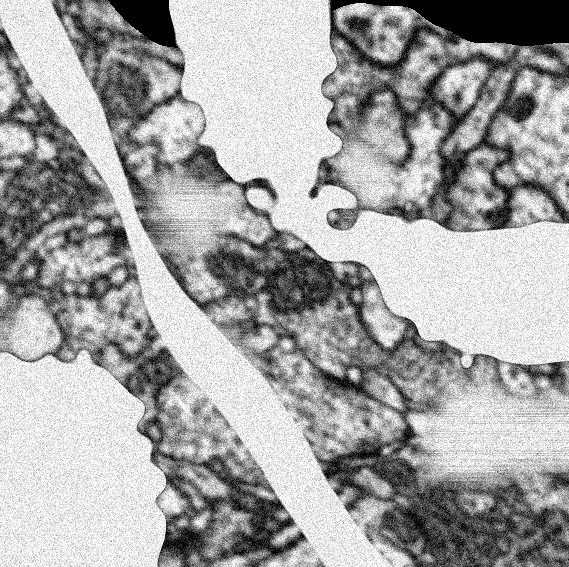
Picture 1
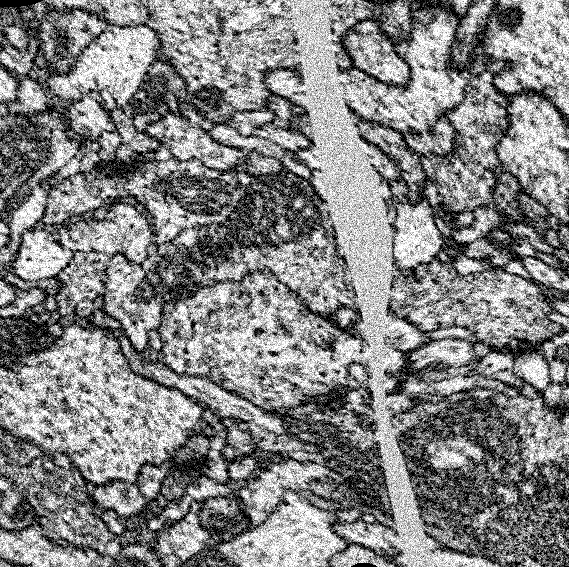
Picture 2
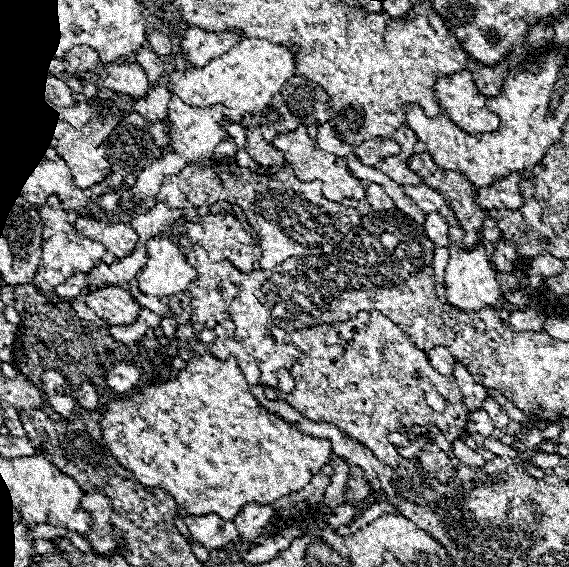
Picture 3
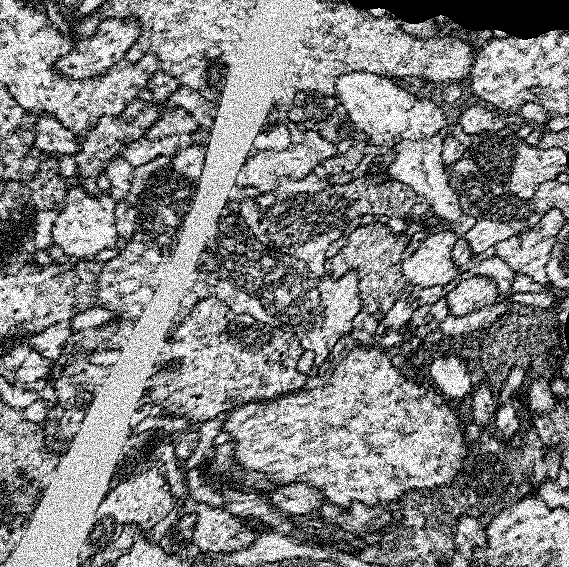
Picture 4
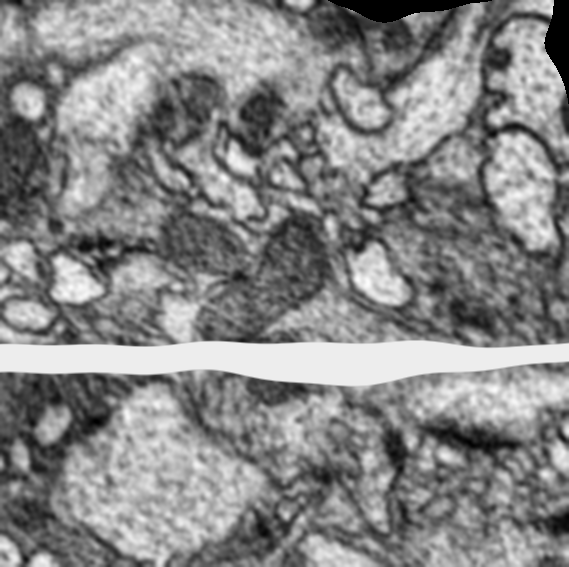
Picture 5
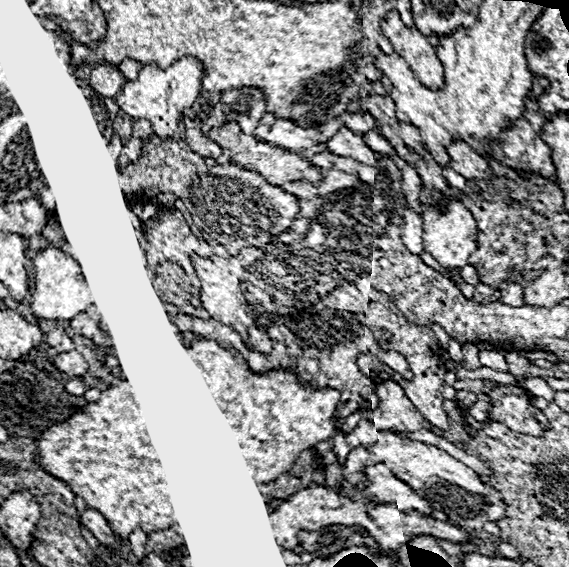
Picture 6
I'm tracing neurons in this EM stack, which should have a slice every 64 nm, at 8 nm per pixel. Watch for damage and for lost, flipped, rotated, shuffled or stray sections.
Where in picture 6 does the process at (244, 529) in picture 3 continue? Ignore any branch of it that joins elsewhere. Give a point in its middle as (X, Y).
(139, 539)

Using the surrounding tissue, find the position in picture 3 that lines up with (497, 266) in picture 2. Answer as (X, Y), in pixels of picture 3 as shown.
(545, 324)

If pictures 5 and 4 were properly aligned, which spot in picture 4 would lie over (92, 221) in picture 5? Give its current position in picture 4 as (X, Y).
(418, 200)

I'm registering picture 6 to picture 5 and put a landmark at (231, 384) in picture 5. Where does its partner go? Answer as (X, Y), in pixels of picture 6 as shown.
(280, 335)

